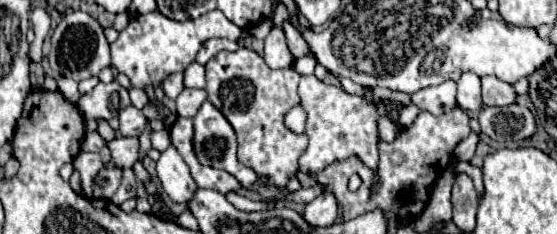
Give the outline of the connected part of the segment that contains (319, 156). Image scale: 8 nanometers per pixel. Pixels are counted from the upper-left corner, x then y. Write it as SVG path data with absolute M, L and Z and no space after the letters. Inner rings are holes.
M301 76L299 96L301 96L301 106L309 116L307 130L305 130L305 134L309 136L309 146L301 156L299 170L317 174L333 160L341 160L351 154L357 154L365 164L377 164L379 160L377 118L387 114L383 106L373 106L365 102L361 96L347 94L343 88L325 84L315 76Z

